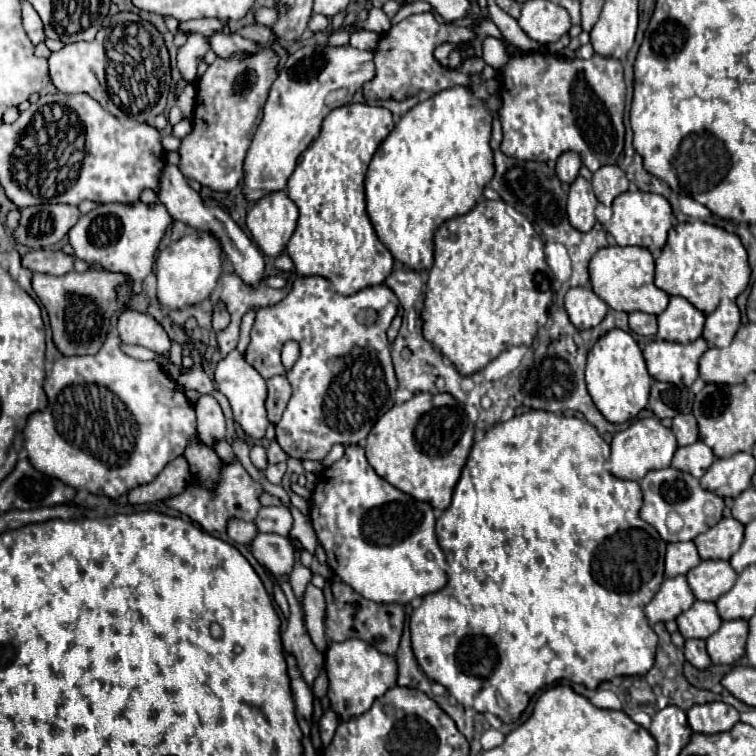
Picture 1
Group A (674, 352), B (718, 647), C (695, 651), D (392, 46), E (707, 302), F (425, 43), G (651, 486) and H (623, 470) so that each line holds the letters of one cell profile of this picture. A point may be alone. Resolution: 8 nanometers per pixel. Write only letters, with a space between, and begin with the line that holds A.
A
B
C
D F
E
G
H

